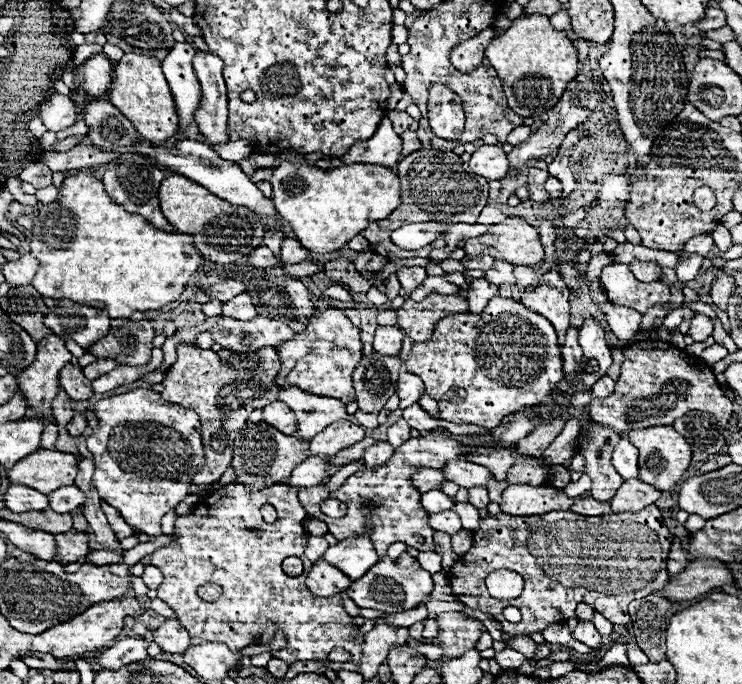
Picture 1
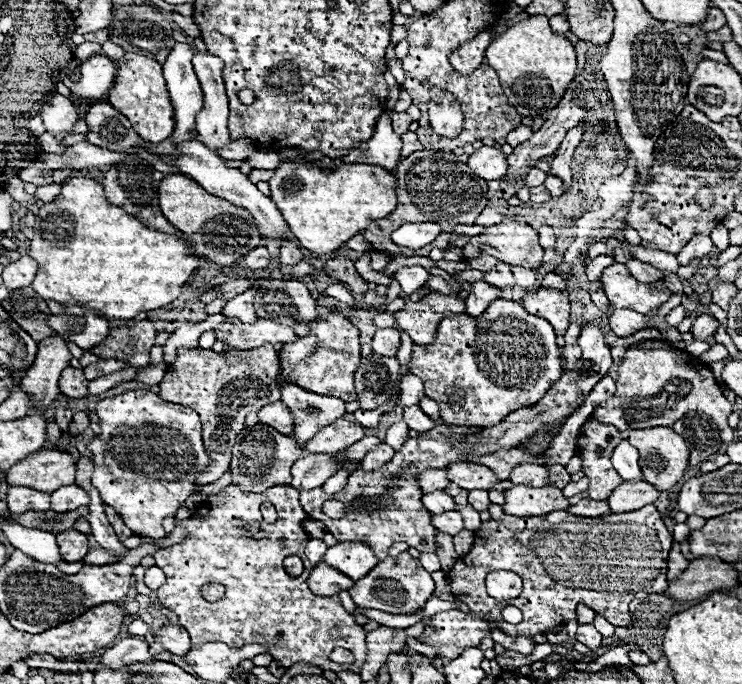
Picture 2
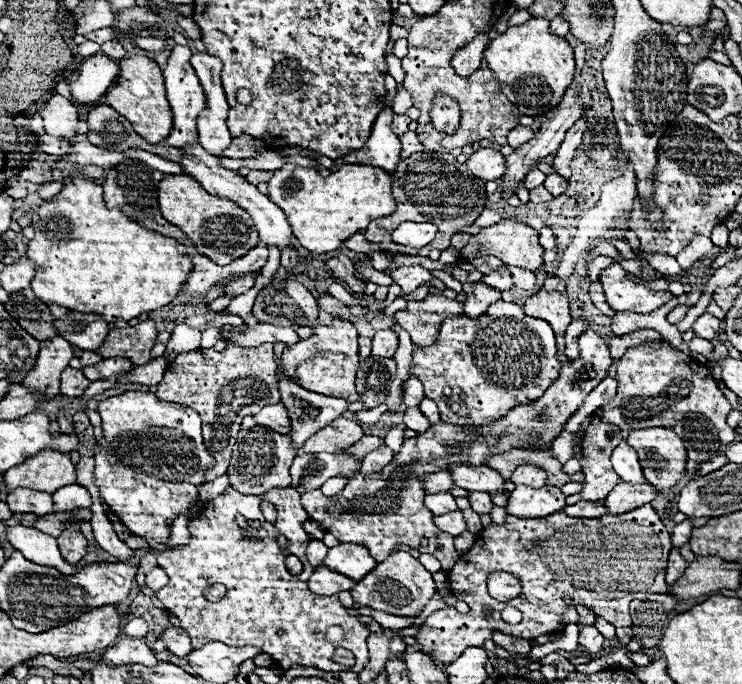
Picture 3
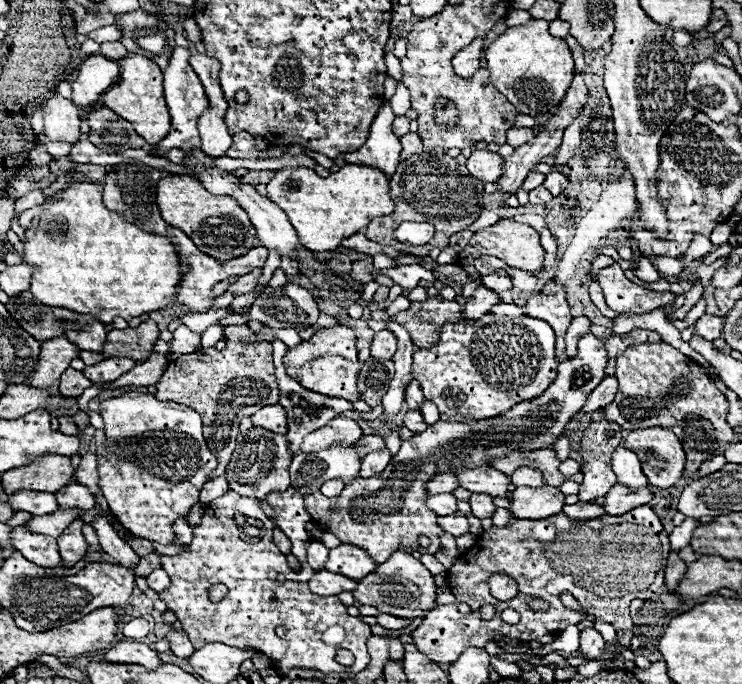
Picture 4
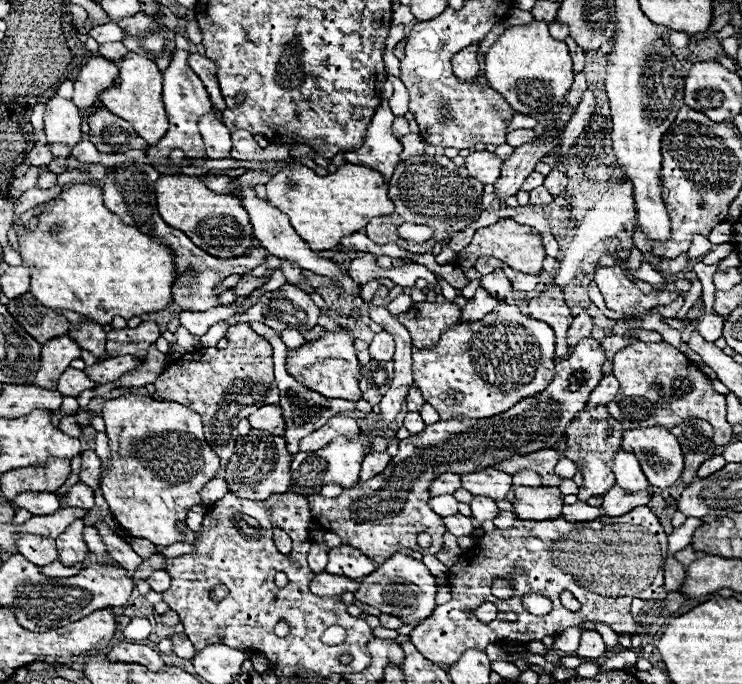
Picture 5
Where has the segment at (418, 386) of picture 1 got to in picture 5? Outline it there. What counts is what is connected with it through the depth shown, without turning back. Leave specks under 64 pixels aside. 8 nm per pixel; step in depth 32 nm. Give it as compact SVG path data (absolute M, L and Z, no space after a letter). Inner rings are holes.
M410 388L408 396L406 396L406 408L408 412L420 412L420 408L426 404L426 400L420 396L420 392L416 392L416 388Z

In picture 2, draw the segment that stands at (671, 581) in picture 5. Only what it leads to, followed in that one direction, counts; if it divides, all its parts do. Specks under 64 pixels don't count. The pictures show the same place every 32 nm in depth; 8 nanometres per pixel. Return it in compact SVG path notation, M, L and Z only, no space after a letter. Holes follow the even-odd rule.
M674 544L670 550L670 556L668 556L668 582L678 578L688 568L688 564L690 562L680 552L680 544Z

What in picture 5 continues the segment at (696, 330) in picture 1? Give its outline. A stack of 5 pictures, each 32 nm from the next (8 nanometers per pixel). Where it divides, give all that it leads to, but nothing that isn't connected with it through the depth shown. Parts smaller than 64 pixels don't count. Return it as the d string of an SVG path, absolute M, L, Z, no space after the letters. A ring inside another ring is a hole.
M704 314L696 328L698 332L708 340L708 342L714 342L722 336L722 328L724 328L724 322L726 322L726 316L718 316L718 314Z

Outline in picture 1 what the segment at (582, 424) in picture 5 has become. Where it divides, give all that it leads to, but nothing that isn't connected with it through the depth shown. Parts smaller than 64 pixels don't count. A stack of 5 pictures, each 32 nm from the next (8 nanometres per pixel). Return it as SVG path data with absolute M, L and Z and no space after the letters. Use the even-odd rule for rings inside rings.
M590 422L586 436L588 438L580 442L578 452L586 460L584 474L588 474L592 480L588 494L598 502L608 502L616 494L616 488L620 488L620 484L624 482L610 462L612 448L618 444L620 434L612 428Z

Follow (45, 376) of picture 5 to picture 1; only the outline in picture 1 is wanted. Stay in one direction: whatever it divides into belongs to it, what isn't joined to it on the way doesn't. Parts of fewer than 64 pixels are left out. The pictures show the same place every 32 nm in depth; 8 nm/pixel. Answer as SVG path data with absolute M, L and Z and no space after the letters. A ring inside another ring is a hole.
M48 336L38 342L38 354L32 366L28 366L20 378L20 392L26 396L30 410L38 416L50 414L50 404L58 394L60 370L70 362L72 354L58 336Z

